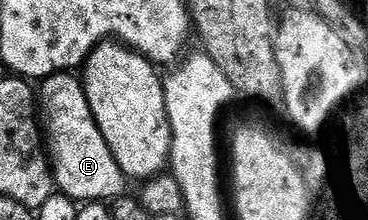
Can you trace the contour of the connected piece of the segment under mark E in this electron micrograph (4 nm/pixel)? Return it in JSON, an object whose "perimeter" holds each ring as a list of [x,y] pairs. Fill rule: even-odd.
{"perimeter":[[[75,74],[51,75],[49,79],[39,84],[38,115],[42,120],[43,130],[46,132],[46,150],[52,164],[52,178],[56,180],[57,188],[63,194],[73,201],[111,201],[125,194],[125,173],[118,165],[118,161],[114,161],[114,153],[110,153],[106,145],[106,137],[102,137],[98,129],[94,121],[94,113],[90,113],[84,84]]]}

